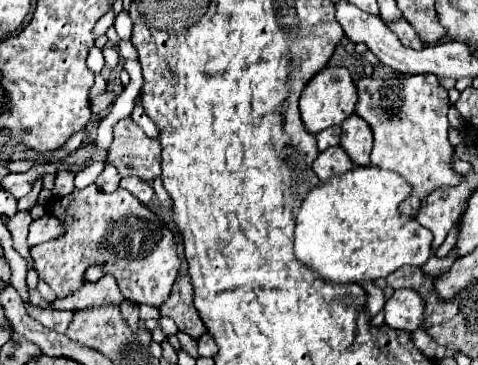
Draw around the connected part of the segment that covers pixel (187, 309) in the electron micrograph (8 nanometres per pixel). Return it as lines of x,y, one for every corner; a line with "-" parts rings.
189,275
177,277
171,297
159,307
159,311
161,315
171,317
177,323
179,331
185,331
193,339
199,339
207,331
197,309
193,307
193,287
189,281

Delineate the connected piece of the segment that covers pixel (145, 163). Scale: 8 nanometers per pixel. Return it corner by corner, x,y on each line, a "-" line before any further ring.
127,117
115,125
107,163
111,163
121,177
135,175
153,183
161,175
161,145
157,139
149,139
131,117

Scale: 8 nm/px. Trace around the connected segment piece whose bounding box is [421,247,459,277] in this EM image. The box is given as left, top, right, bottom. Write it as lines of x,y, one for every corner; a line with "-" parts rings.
453,247
447,257
435,257
435,255
431,255
429,261
421,267
421,271
423,271
425,275
429,275
429,277
439,277
439,275
443,275
445,271
449,271
449,267
453,265
453,261
457,261
457,257
459,257
457,247

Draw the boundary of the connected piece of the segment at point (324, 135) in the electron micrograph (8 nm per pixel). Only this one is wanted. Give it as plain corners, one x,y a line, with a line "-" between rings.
333,125
329,129
323,129
321,133
317,133
317,147
323,151
331,145
339,145
339,135
341,135
341,127
339,125

